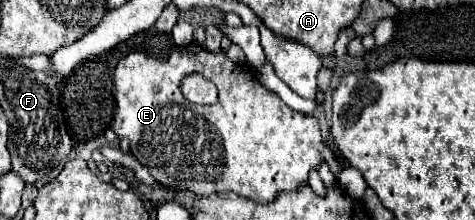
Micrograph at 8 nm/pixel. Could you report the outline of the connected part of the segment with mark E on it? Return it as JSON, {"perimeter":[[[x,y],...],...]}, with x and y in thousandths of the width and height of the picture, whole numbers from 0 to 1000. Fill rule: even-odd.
{"perimeter":[[[316,127],[307,155],[286,155],[282,173],[274,173],[274,191],[265,191],[265,245],[248,273],[240,309],[240,455],[244,491],[236,591],[248,627],[274,636],[282,718],[299,736],[316,773],[316,791],[349,845],[392,855],[425,891],[484,864],[535,918],[564,927],[581,900],[585,873],[623,864],[632,836],[648,827],[653,764],[669,764],[678,727],[691,736],[703,800],[720,773],[703,700],[678,655],[674,573],[661,527],[606,491],[581,436],[581,418],[560,409],[539,364],[531,318],[509,309],[505,291],[480,273],[472,245],[438,236],[413,191],[404,191],[400,209],[366,209],[366,191],[358,191],[358,155],[333,155],[333,136],[324,127]],[[400,327],[434,336],[438,364],[455,382],[455,473],[417,482],[387,464],[379,364]]]}

